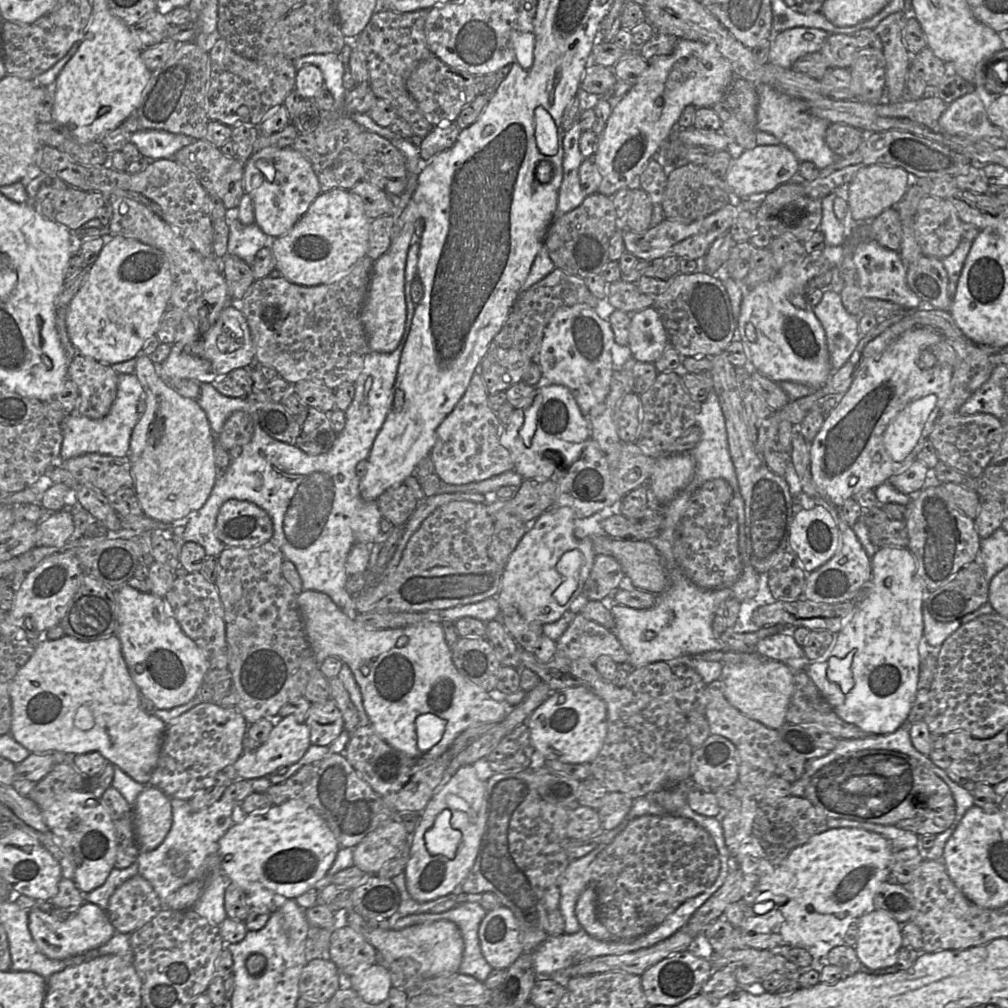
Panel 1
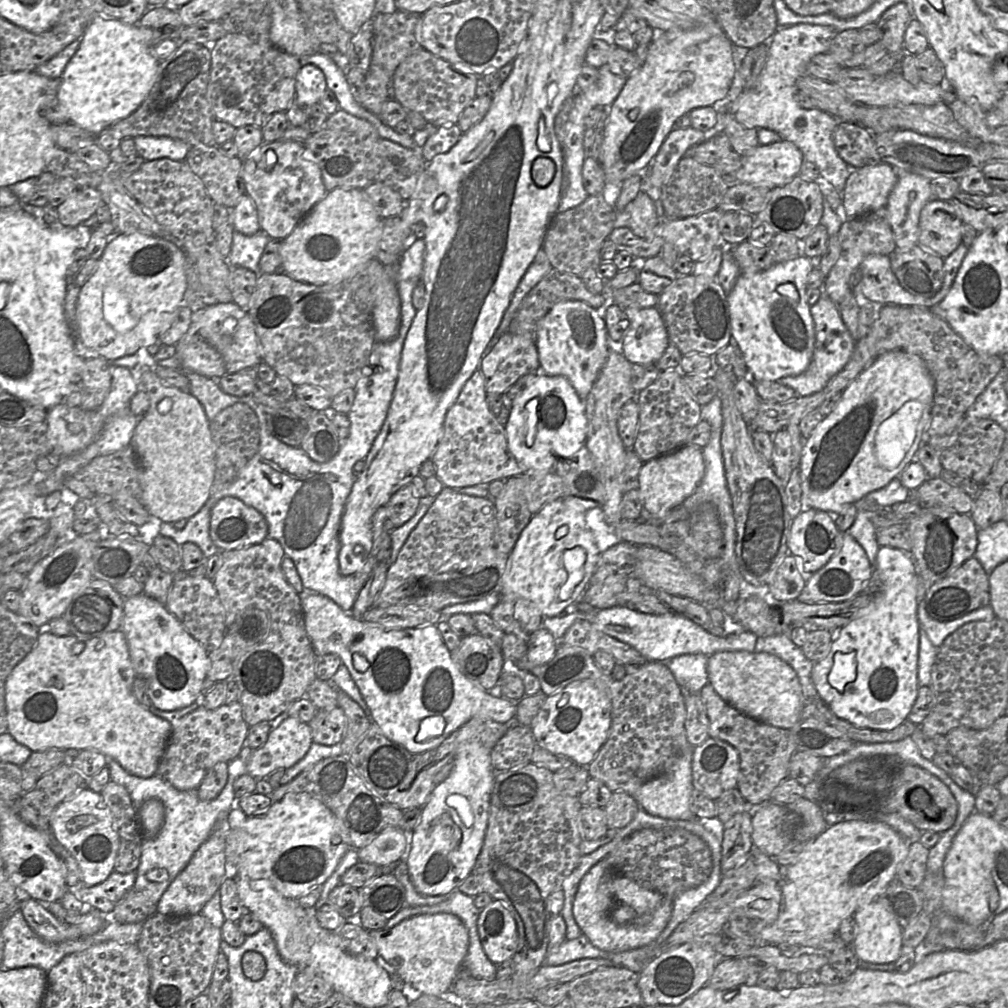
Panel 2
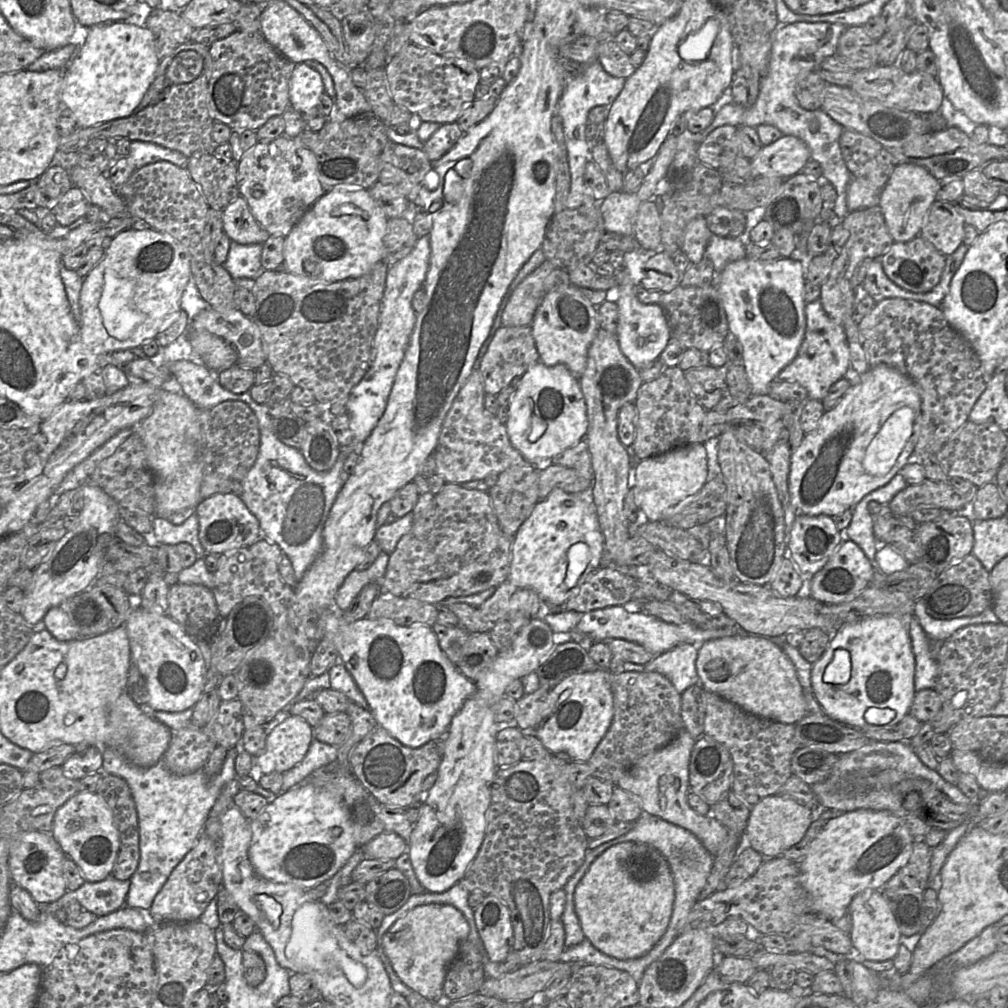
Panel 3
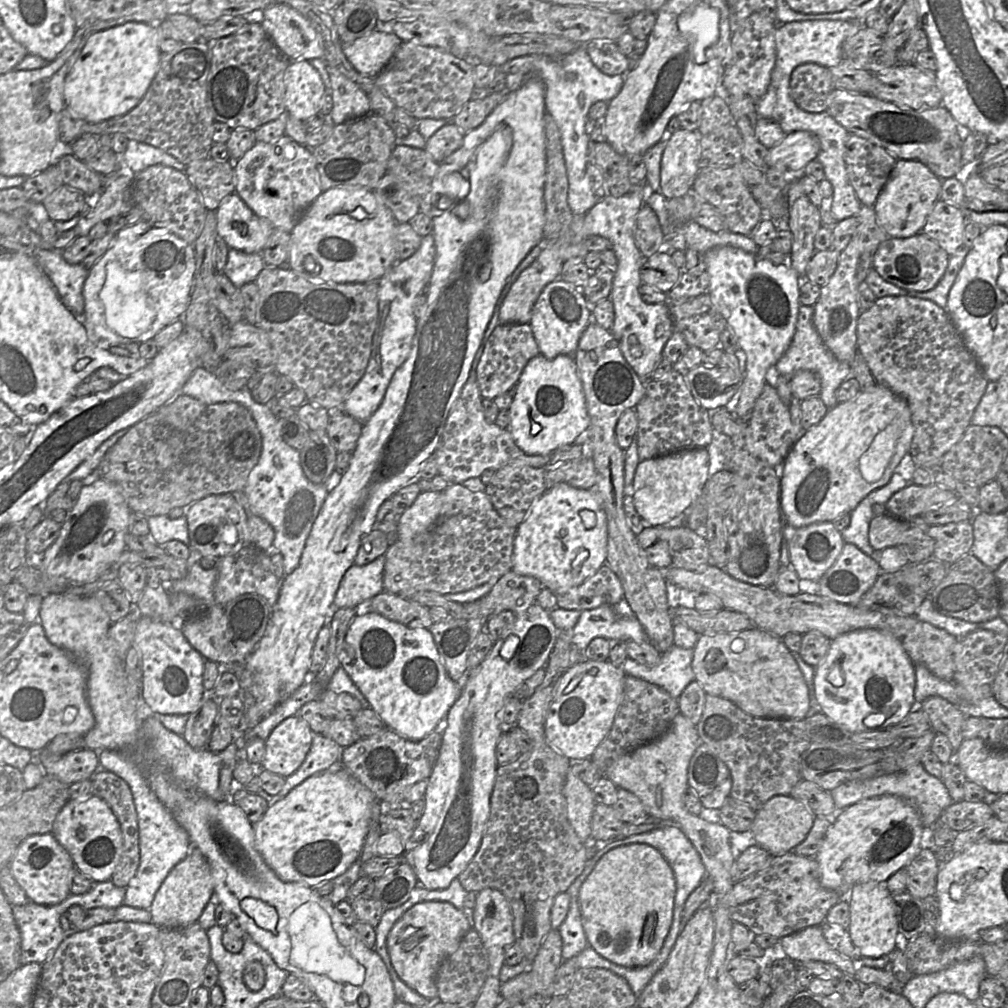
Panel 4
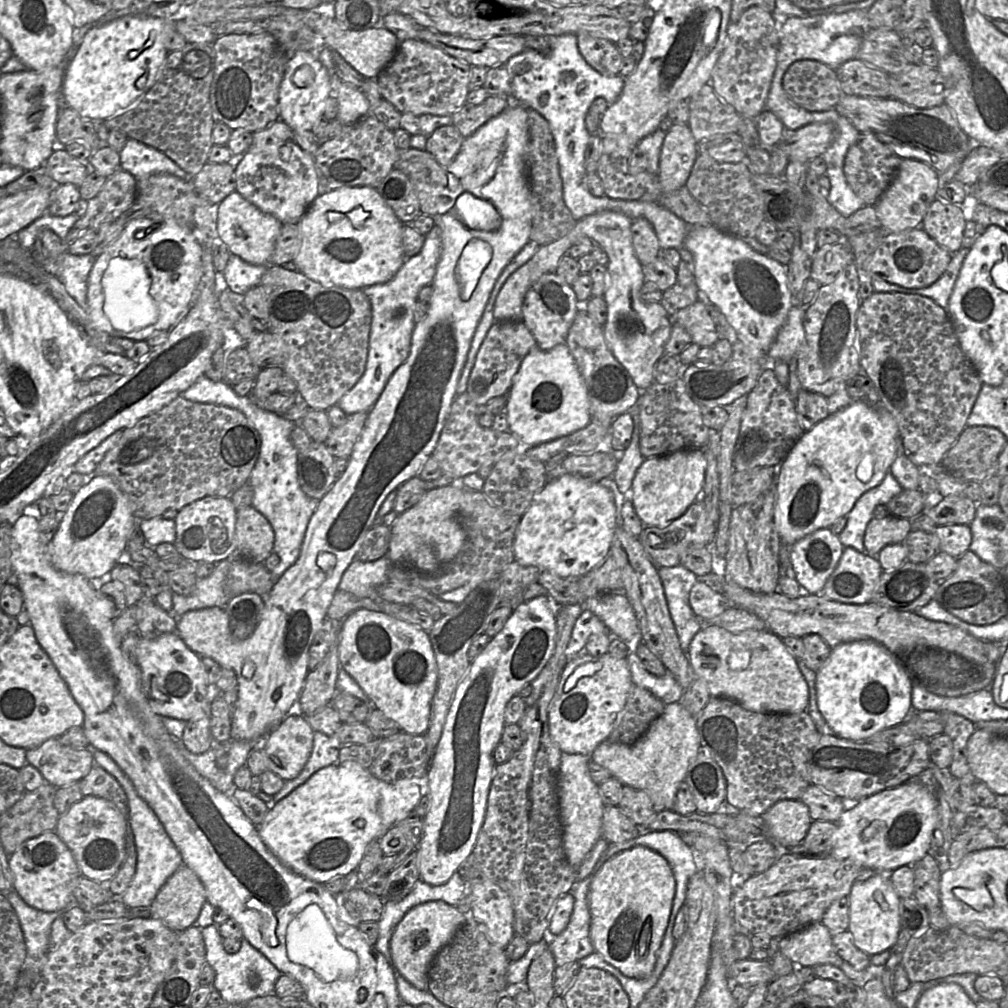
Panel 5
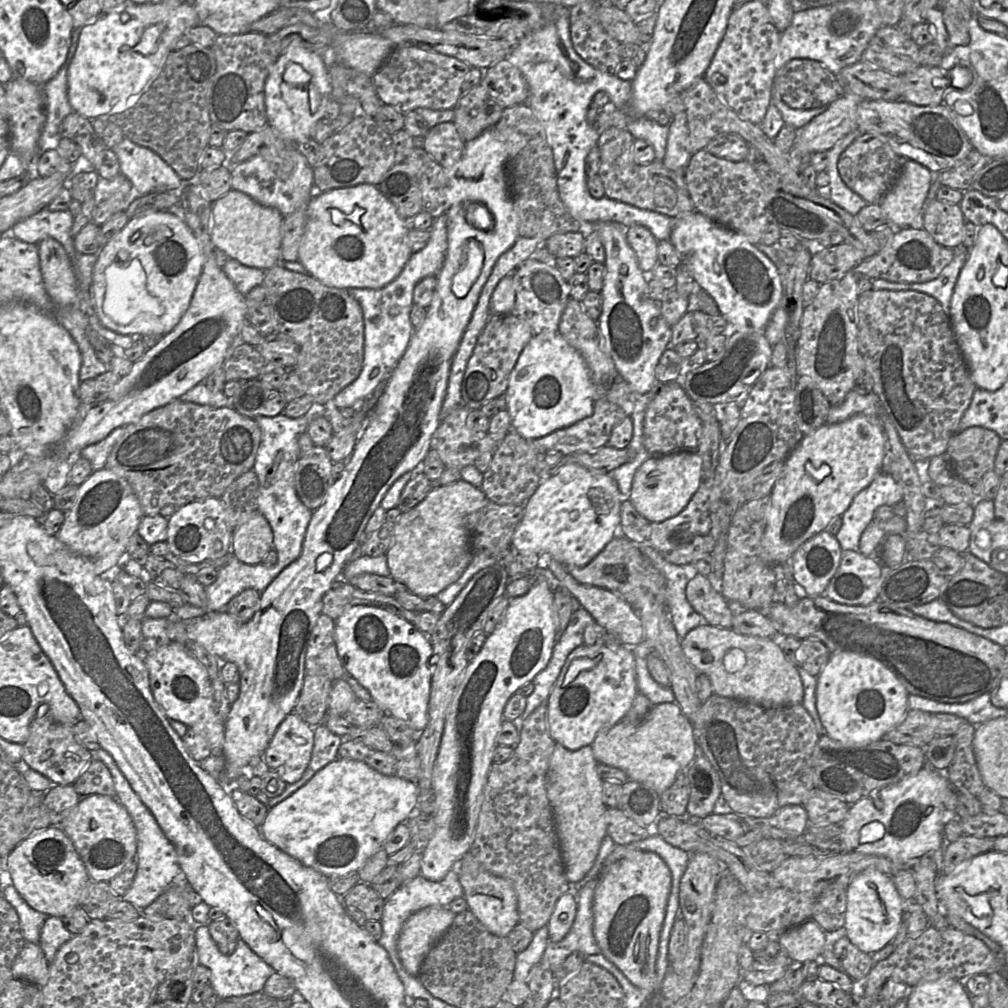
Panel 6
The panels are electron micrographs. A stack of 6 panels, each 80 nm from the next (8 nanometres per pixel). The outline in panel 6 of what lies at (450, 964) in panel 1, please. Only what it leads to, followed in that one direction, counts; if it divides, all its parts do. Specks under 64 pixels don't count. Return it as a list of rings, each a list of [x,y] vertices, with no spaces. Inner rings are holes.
[[[428,906],[413,913],[406,920],[398,938],[397,951],[404,969],[410,975],[418,976],[425,957],[449,929],[455,917],[456,914],[447,907]]]

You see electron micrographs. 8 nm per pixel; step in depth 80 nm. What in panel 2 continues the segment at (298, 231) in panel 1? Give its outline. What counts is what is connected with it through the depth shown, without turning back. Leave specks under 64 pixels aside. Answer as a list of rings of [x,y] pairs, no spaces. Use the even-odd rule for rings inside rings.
[[[335,188],[329,191],[326,196],[320,200],[313,208],[304,216],[304,218],[298,223],[292,233],[280,242],[280,255],[282,258],[282,265],[285,269],[285,275],[290,278],[313,285],[325,285],[336,284],[347,278],[353,277],[357,274],[365,264],[376,257],[377,247],[382,235],[382,218],[376,212],[372,201],[365,193],[364,189],[357,188]]]

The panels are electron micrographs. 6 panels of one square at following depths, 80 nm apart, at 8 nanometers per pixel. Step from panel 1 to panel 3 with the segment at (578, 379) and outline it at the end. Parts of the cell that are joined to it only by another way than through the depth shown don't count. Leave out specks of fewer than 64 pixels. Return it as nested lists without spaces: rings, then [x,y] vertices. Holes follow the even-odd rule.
[[[571,284],[544,294],[531,323],[540,361],[547,366],[564,364],[578,379],[585,371],[588,349],[599,329],[597,308],[586,299],[580,288]]]

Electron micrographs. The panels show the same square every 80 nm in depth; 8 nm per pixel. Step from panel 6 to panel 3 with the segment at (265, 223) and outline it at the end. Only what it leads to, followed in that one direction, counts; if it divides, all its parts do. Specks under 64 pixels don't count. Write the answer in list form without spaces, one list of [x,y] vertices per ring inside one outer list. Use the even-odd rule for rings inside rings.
[[[238,196],[223,210],[224,233],[239,244],[263,244],[270,234],[259,225],[244,197]]]

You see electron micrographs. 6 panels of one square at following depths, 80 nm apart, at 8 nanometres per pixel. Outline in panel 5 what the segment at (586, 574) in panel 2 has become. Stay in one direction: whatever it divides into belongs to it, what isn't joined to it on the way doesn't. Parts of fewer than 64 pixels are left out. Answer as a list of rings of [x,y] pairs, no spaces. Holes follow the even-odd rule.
[[[564,474],[534,495],[514,537],[514,557],[523,566],[536,566],[559,577],[581,577],[610,555],[617,527],[614,493],[598,482]]]

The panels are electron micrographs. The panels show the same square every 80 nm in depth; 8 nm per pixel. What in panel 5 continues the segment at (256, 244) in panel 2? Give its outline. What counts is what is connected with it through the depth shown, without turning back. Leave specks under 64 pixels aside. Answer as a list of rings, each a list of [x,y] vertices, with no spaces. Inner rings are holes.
[[[231,254],[227,266],[221,274],[228,288],[244,295],[249,289],[260,284],[267,266],[250,264],[239,256]]]

